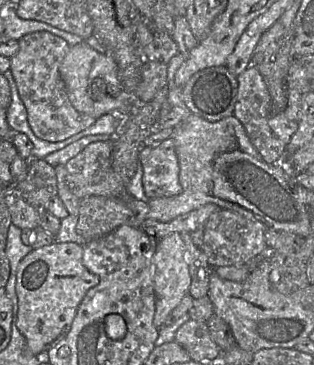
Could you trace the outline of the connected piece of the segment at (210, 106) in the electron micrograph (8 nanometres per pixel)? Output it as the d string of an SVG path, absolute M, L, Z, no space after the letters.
M225 65L208 67L182 87L182 102L187 111L216 122L234 114L237 88L237 76Z

